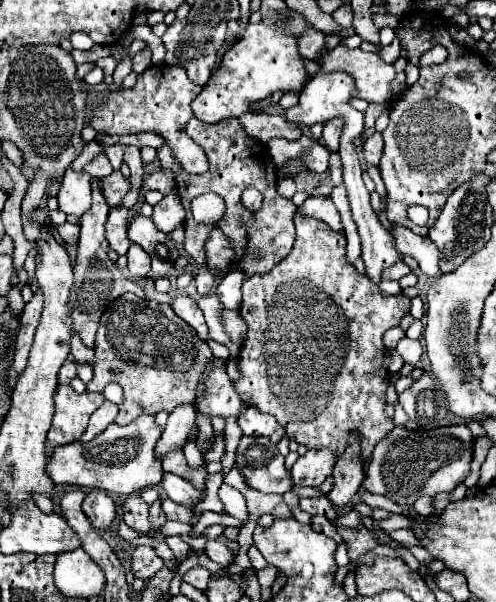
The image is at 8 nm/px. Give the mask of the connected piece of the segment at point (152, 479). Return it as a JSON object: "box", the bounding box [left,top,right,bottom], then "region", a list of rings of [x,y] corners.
{"box":[47,415,163,495],"region":[[[141,415],[131,425],[115,425],[111,423],[101,435],[91,439],[87,445],[73,441],[69,445],[61,445],[53,449],[47,475],[55,485],[81,485],[95,487],[109,493],[131,495],[141,491],[143,487],[153,487],[161,481],[163,469],[155,461],[155,443],[161,437],[161,429],[155,423],[155,417]]]}

